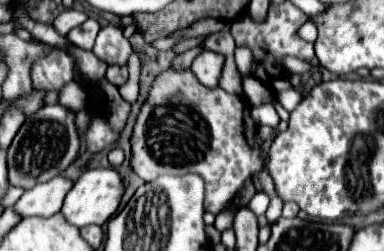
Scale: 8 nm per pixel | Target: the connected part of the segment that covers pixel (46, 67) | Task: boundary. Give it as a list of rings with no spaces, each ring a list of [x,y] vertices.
[[[52,50],[32,66],[32,82],[38,90],[60,90],[78,74],[76,62],[64,50]]]

